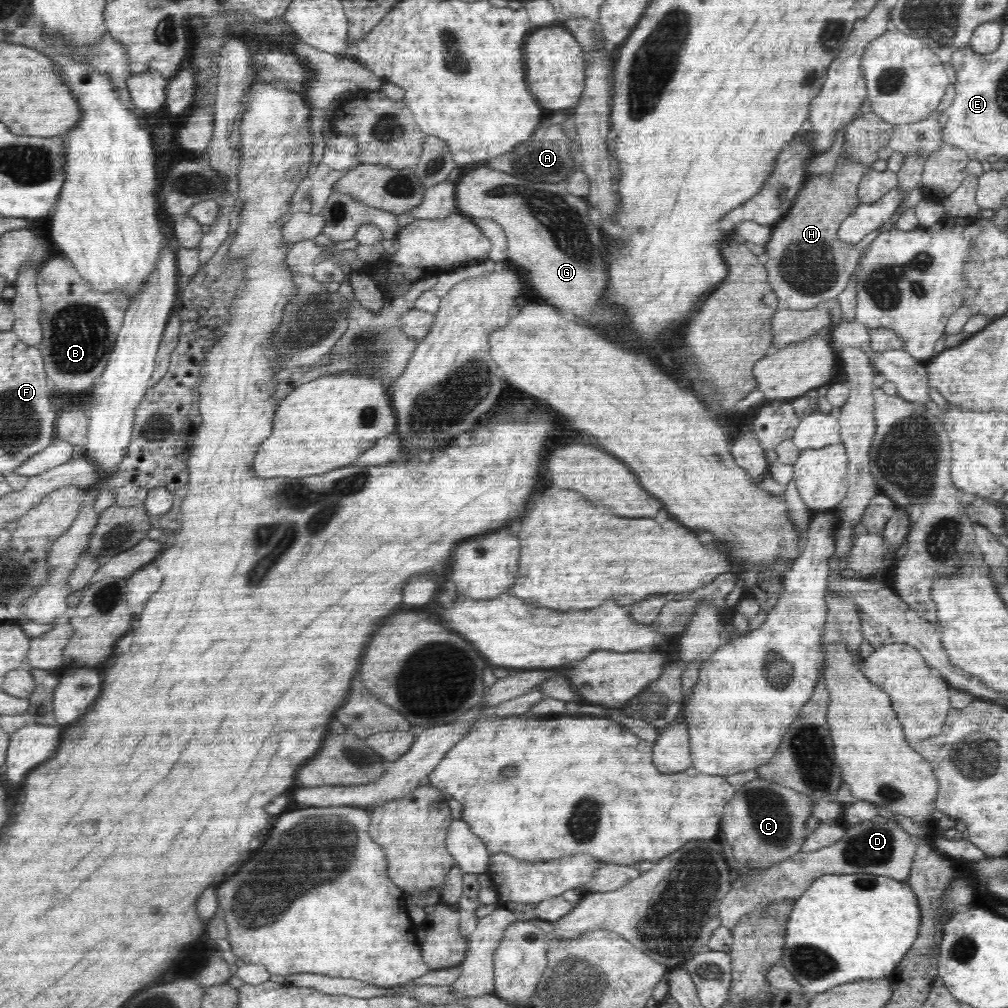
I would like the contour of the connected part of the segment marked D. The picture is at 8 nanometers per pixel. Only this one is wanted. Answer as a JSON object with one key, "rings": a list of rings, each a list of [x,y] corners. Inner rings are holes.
{"rings":[[[878,816],[846,829],[846,834],[830,846],[814,852],[797,852],[771,867],[748,871],[731,883],[731,889],[718,904],[721,926],[731,931],[748,914],[760,914],[768,904],[776,900],[798,900],[808,886],[824,874],[858,874],[867,872],[878,876],[890,876],[904,882],[911,873],[916,854],[914,836],[906,833],[895,818]]]}

